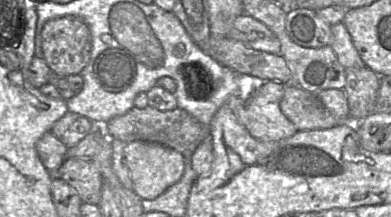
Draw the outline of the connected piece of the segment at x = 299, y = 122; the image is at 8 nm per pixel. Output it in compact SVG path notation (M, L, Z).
M285 84L280 109L298 131L330 129L341 122L318 100L316 94L295 84Z

